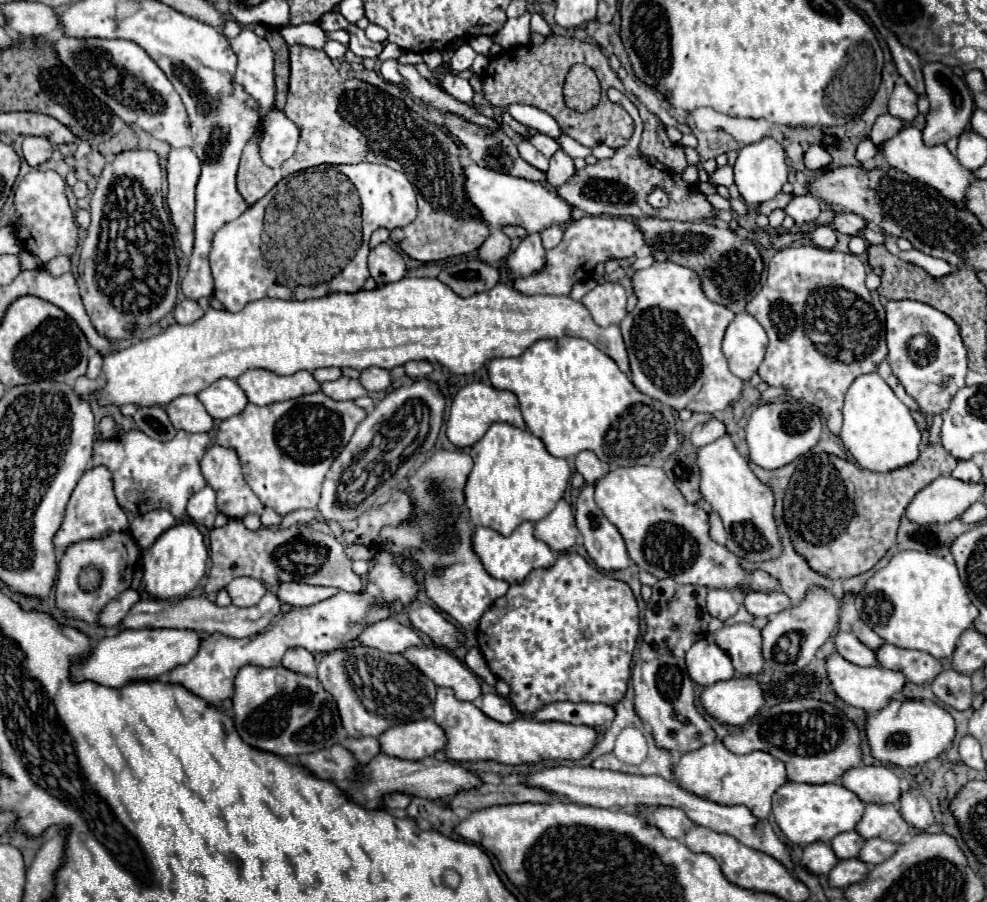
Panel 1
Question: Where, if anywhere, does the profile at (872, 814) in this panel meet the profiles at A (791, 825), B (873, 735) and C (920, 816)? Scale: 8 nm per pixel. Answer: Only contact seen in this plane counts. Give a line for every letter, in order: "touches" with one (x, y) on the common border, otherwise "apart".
A: touches (860, 817)
B: apart
C: touches (903, 817)

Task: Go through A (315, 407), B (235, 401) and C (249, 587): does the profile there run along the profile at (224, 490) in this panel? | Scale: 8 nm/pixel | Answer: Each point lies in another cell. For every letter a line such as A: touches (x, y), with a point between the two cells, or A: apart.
A: touches (241, 471)
B: apart
C: apart

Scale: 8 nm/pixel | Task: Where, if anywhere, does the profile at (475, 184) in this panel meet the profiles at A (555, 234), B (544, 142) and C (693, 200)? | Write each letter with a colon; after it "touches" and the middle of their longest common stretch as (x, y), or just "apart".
A: touches (550, 226)
B: apart
C: touches (563, 199)

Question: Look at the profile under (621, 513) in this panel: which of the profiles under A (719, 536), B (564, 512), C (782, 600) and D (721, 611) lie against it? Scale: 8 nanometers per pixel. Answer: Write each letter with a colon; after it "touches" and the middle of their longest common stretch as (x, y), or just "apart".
A: touches (709, 533)
B: apart
C: touches (761, 591)
D: touches (723, 588)

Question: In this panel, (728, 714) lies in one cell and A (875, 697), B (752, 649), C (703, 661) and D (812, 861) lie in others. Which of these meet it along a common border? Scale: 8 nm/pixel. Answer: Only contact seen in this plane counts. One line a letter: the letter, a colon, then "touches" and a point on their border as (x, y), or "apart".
A: apart
B: touches (745, 675)
C: touches (719, 680)
D: apart

